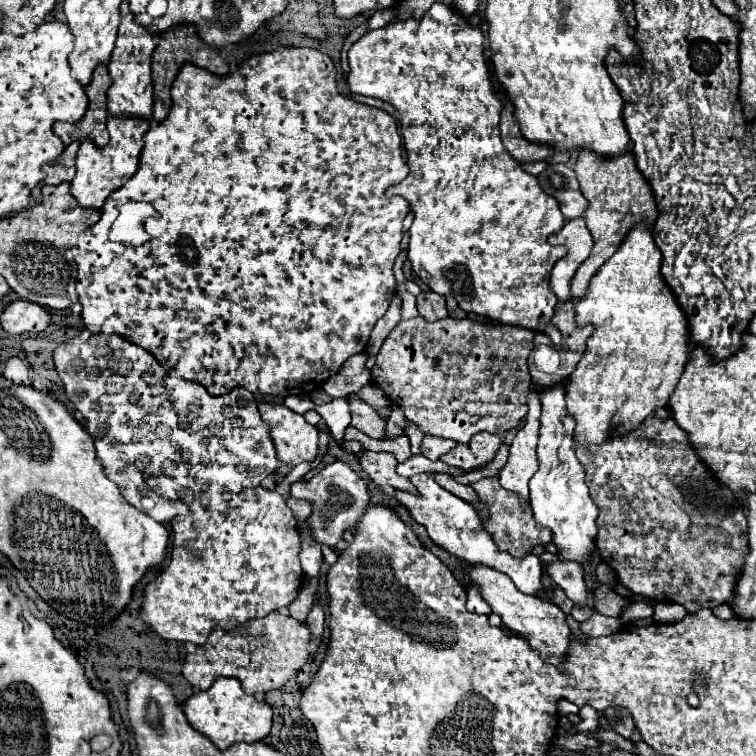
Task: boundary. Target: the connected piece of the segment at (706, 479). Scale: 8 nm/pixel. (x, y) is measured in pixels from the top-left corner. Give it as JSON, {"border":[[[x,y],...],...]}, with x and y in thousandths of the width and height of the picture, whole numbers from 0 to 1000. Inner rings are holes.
{"border":[[[882,537],[866,542],[856,553],[856,577],[853,577],[853,571],[848,566],[843,566],[840,571],[829,571],[829,574],[813,571],[798,587],[766,587],[766,590],[761,590],[761,601],[763,601],[766,611],[771,614],[771,619],[776,624],[774,638],[779,643],[784,664],[792,672],[792,683],[790,683],[790,725],[792,725],[792,733],[806,746],[806,751],[816,759],[816,770],[821,775],[827,775],[837,786],[848,786],[848,788],[864,791],[869,796],[893,796],[893,799],[901,799],[903,804],[909,804],[911,812],[927,807],[933,802],[946,804],[946,802],[951,802],[951,799],[964,796],[964,794],[972,791],[975,767],[978,767],[978,759],[983,757],[985,738],[991,733],[991,712],[988,712],[991,693],[988,693],[985,672],[975,664],[975,659],[970,656],[970,651],[964,648],[964,643],[959,643],[954,635],[948,635],[948,630],[943,630],[943,624],[938,622],[938,616],[917,595],[911,574],[903,566],[896,563],[896,558],[890,556],[890,550],[888,550],[888,545],[885,545]]]}

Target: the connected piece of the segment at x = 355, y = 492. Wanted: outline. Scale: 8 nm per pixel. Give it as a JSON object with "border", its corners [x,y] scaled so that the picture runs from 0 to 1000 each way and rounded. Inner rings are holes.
{"border":[[[456,611],[433,614],[425,624],[419,624],[406,638],[390,638],[382,643],[385,659],[403,659],[414,667],[414,677],[409,685],[409,696],[414,701],[414,709],[438,725],[448,720],[456,701],[467,701],[472,688],[478,685],[483,669],[488,667],[488,651],[485,638],[472,630]]]}

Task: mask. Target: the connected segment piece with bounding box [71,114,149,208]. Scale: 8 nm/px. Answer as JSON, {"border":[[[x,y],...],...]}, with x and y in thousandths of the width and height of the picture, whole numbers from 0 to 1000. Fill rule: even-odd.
{"border":[[[147,153],[142,156],[142,172],[147,185],[142,193],[131,196],[118,183],[107,188],[102,201],[102,230],[94,238],[94,257],[112,275],[134,275],[139,262],[165,243],[184,222],[184,204],[189,198],[189,177],[197,172],[194,156],[168,156],[168,153]]]}

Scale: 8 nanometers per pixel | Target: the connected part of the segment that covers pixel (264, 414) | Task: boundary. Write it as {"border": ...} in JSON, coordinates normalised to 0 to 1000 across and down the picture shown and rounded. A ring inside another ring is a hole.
{"border":[[[345,532],[343,545],[348,558],[358,566],[358,579],[372,611],[390,616],[403,608],[417,608],[422,595],[419,563],[411,563],[398,548],[374,534]]]}

